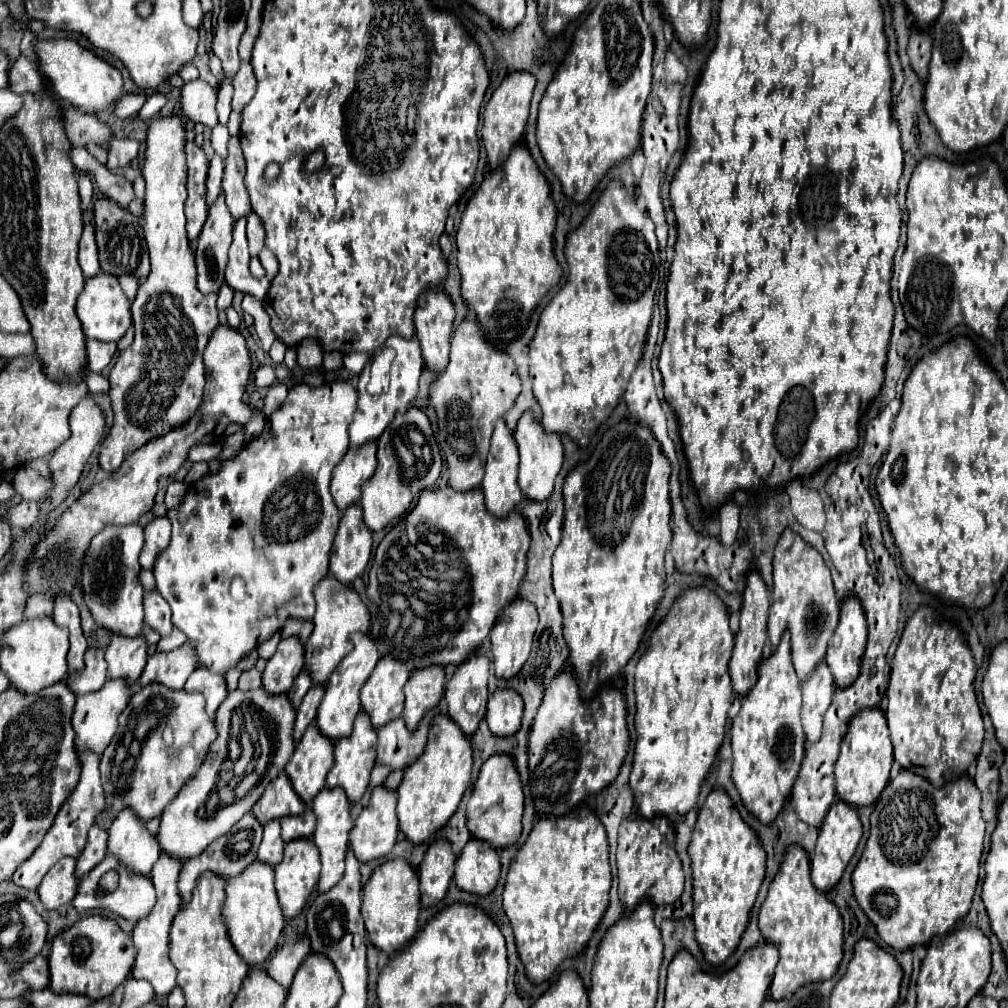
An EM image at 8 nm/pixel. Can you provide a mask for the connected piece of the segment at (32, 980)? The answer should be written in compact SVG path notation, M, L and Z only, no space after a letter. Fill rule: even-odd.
M39 954L39 958L23 966L17 976L29 984L29 990L43 990L49 986L49 960Z

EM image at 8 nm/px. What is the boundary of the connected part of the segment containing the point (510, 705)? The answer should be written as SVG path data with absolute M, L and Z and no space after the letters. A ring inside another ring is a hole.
M497 690L489 696L485 720L493 736L507 738L513 736L521 726L523 700L515 690Z

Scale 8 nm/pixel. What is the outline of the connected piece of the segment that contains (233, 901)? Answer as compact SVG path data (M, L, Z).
M255 860L243 874L229 880L225 894L227 896L225 896L221 914L223 914L233 948L249 966L263 964L275 950L281 938L281 932L285 928L285 916L277 902L273 868Z

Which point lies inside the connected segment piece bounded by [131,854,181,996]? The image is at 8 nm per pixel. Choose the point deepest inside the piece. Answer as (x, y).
(151, 935)

